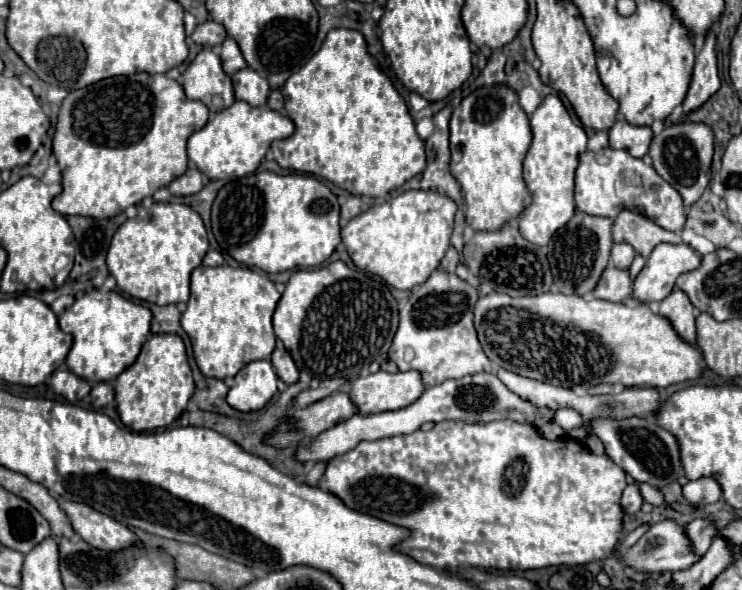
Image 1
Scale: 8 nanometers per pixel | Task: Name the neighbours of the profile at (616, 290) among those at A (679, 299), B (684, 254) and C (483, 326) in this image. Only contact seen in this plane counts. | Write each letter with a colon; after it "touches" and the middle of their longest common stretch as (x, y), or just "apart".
A: apart
B: touches (631, 289)
C: touches (612, 301)

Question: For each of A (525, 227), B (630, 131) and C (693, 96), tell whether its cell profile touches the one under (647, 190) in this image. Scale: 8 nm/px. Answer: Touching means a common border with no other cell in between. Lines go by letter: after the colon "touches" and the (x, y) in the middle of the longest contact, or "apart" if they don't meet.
A: touches (574, 178)
B: touches (626, 151)
C: apart

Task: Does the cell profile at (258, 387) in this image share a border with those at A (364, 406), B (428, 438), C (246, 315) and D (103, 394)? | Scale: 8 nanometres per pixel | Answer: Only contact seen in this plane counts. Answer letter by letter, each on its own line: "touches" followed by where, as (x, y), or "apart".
A: apart
B: apart
C: touches (248, 363)
D: apart

